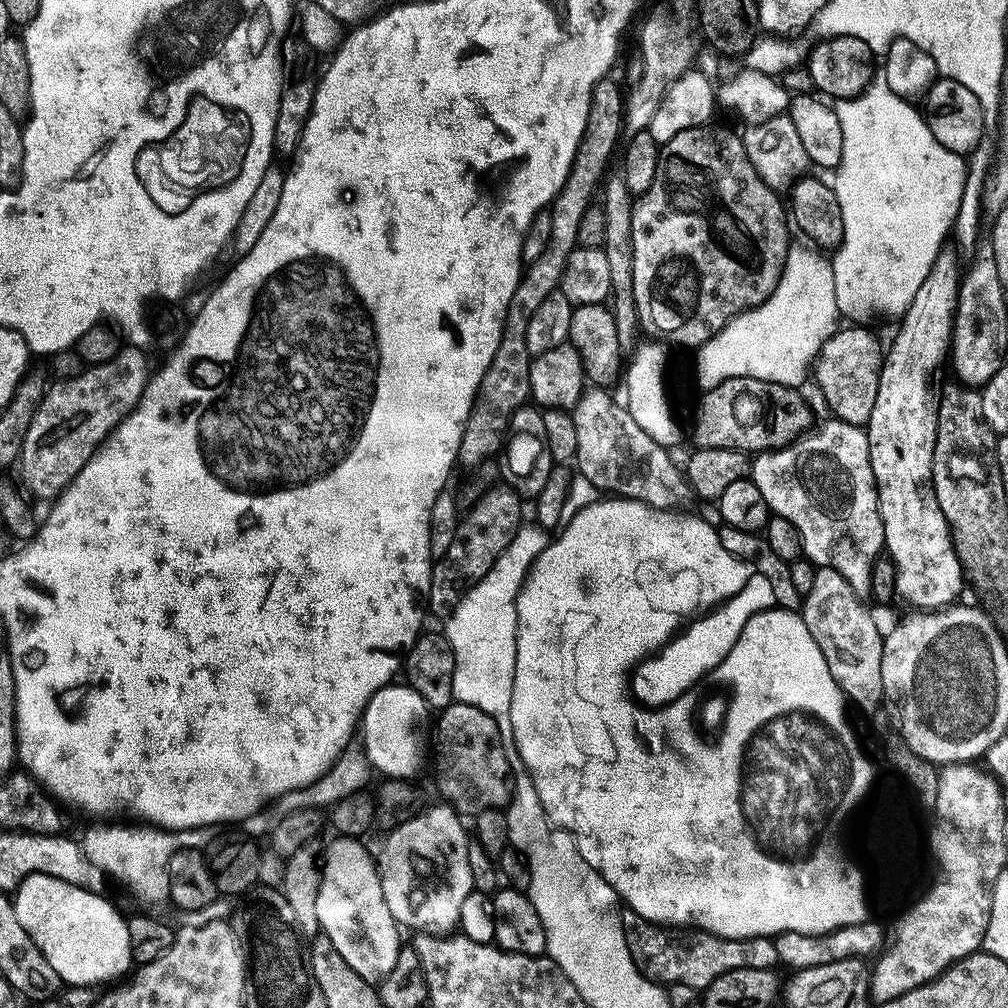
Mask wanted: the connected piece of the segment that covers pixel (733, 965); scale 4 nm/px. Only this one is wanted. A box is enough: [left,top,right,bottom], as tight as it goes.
[620,910,780,990]

